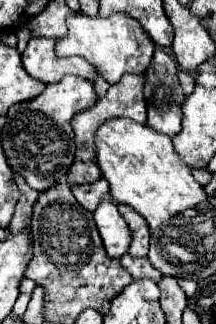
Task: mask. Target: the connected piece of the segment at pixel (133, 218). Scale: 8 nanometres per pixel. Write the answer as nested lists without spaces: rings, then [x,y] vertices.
[[[119,204],[117,208],[121,210],[121,216],[125,218],[125,222],[129,224],[129,228],[133,232],[133,242],[131,242],[129,254],[133,258],[147,256],[147,250],[149,250],[149,226],[147,226],[145,218],[127,204]]]

